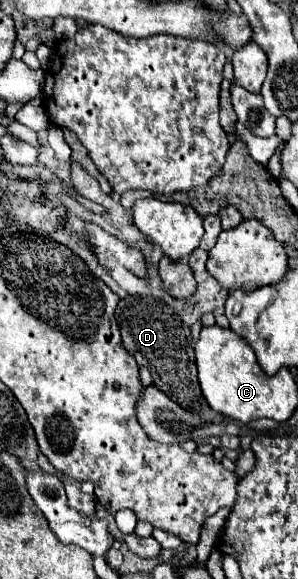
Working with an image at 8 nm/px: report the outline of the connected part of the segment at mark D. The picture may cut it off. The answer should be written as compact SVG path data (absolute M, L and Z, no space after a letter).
M126 296L116 308L116 322L120 326L124 348L136 358L136 362L152 372L154 386L170 394L172 400L182 404L192 414L206 418L206 422L222 422L224 416L214 412L202 396L196 378L196 358L192 348L190 328L182 324L172 306L154 296Z

